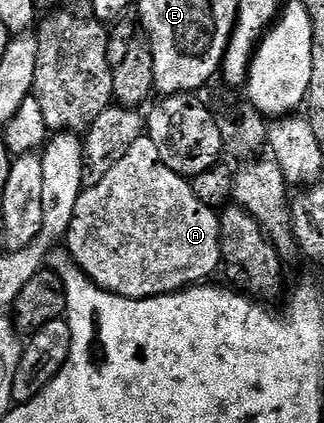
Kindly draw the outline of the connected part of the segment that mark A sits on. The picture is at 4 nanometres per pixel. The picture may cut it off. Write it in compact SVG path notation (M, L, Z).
M146 134L133 142L128 154L109 170L97 186L84 189L73 210L65 246L70 259L99 288L131 300L182 291L210 279L210 275L222 265L218 211L205 206L197 198L186 177L165 166L157 146Z

